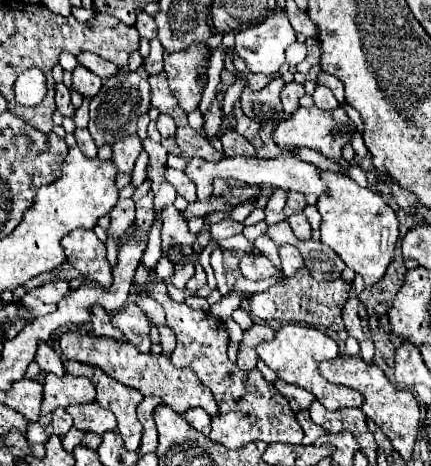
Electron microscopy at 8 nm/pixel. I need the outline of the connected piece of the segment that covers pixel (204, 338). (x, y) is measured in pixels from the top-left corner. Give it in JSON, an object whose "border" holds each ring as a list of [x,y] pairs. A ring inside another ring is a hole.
{"border":[[[156,280],[146,284],[146,292],[150,298],[154,298],[166,312],[168,326],[176,332],[176,348],[170,354],[170,360],[174,366],[188,366],[196,372],[202,384],[210,388],[214,394],[220,414],[212,418],[212,432],[210,440],[218,442],[226,448],[240,448],[254,440],[264,442],[282,442],[282,444],[302,444],[304,432],[296,420],[296,414],[292,412],[288,400],[272,386],[268,384],[258,370],[236,370],[236,364],[230,362],[226,348],[228,348],[228,332],[222,320],[214,318],[210,312],[192,310],[184,302],[172,302],[168,296],[166,284]]]}

